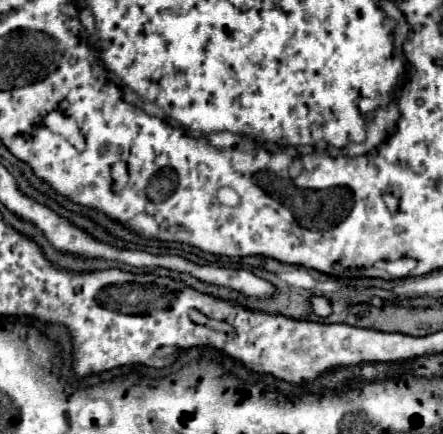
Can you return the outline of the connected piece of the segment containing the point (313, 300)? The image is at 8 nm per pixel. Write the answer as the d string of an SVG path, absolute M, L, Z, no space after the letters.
M310 296L310 308L318 316L330 316L332 314L332 304L322 296Z

